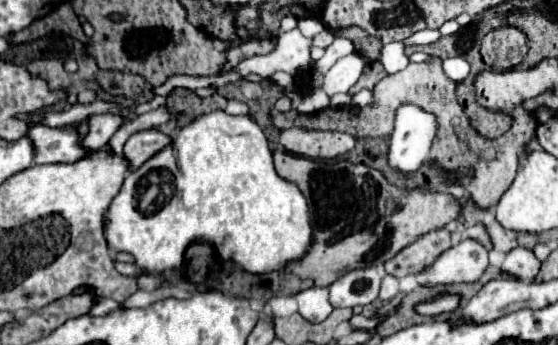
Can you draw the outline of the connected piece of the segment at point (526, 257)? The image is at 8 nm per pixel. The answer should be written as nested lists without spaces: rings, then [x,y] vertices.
[[[514,248],[508,252],[502,270],[508,272],[514,278],[522,278],[522,280],[532,280],[536,278],[536,274],[540,272],[542,262],[534,256],[532,250],[526,248]]]

